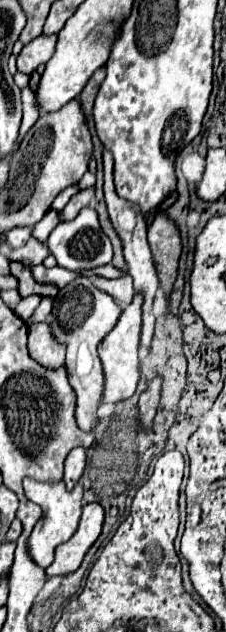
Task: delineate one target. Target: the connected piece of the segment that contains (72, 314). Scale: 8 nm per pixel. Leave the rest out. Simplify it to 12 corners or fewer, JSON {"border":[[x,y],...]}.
{"border":[[89,279],[67,283],[49,319],[67,347],[75,419],[97,423],[103,367],[97,345],[119,305]]}

